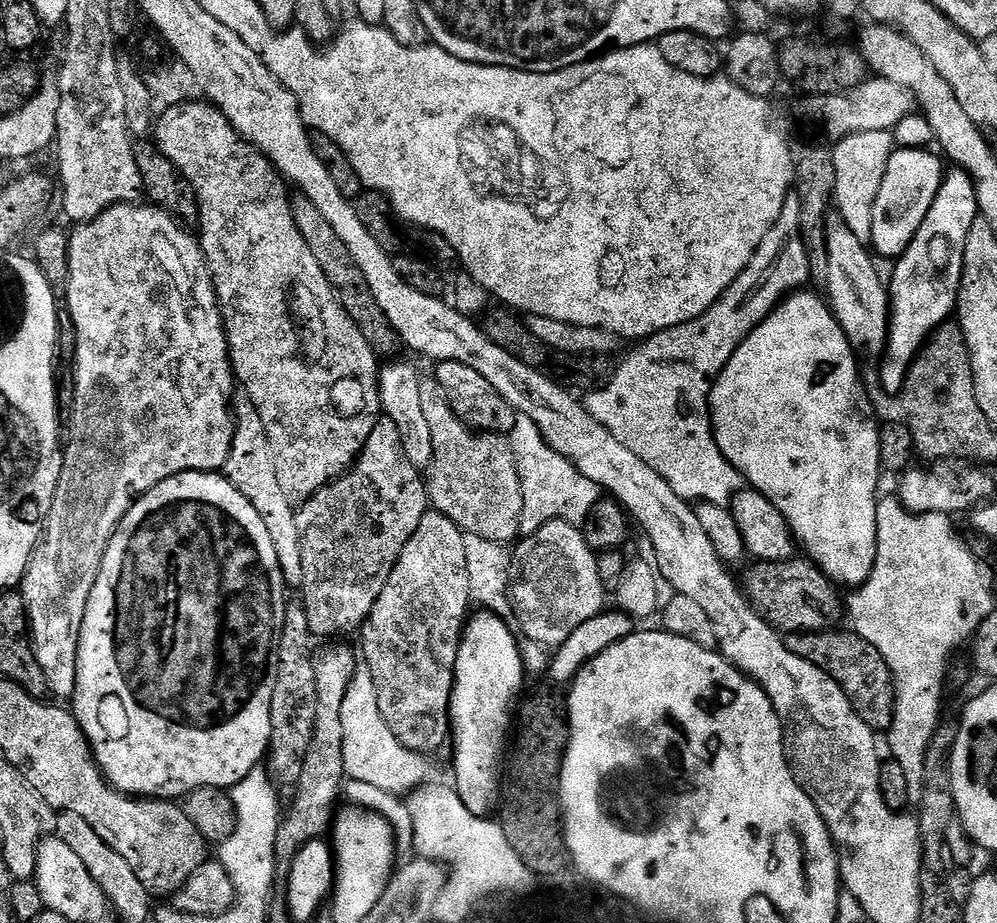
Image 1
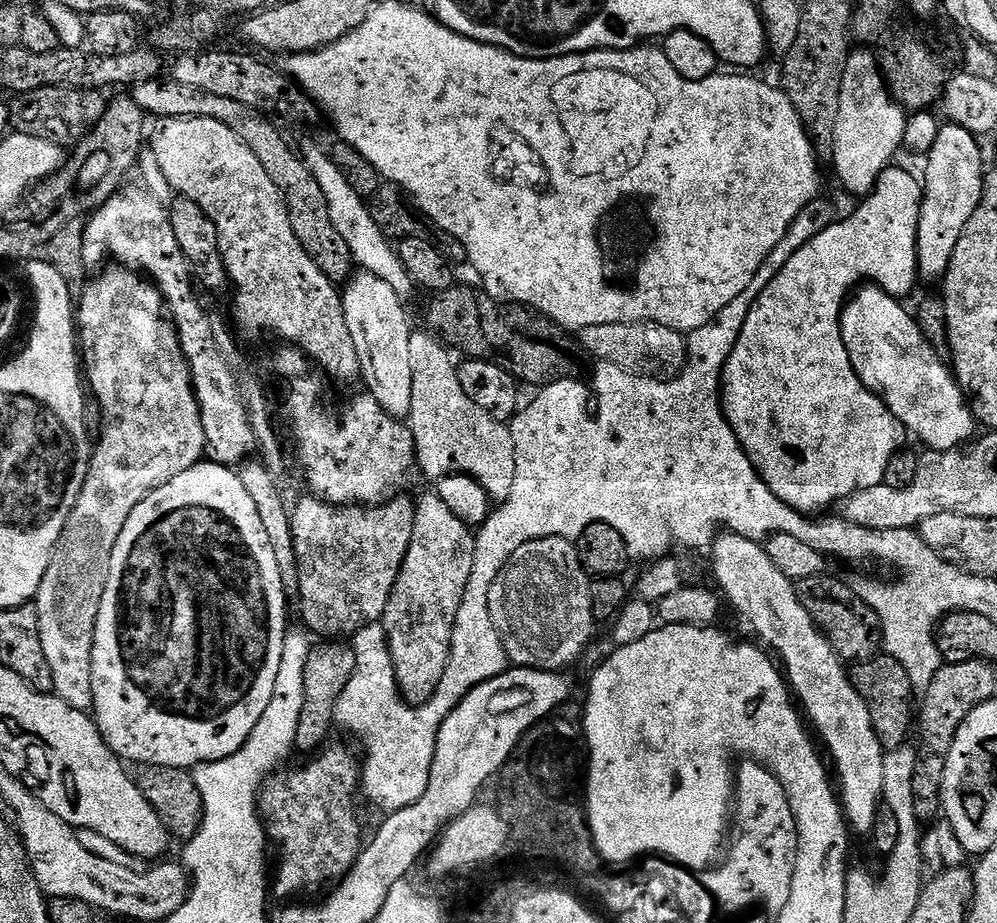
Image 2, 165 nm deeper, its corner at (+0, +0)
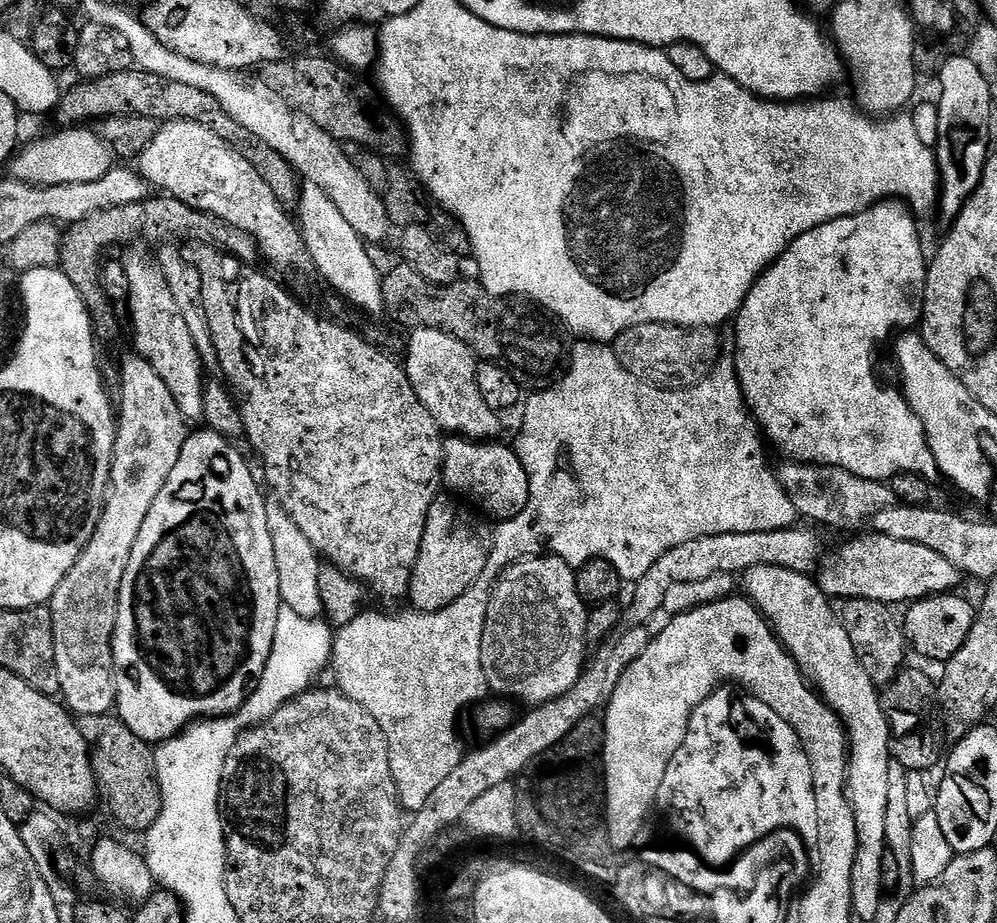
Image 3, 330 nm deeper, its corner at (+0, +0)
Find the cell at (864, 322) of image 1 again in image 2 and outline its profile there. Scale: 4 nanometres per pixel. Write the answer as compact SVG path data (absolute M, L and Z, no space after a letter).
M865 283L847 301L844 313L840 315L842 338L846 342L846 350L850 354L850 362L858 374L858 378L874 395L879 396L898 418L909 433L924 440L924 448L934 452L950 452L961 447L963 440L973 439L972 431L978 428L978 421L973 409L964 405L966 393L956 379L953 369L940 361L937 345L928 341L920 328L920 322L911 311L903 308L901 301L893 296L887 287Z

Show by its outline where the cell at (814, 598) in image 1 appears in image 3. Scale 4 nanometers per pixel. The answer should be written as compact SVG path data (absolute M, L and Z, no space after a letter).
M846 598L845 600L832 600L832 609L836 612L838 622L842 622L842 630L850 634L850 642L854 642L854 650L866 670L866 674L877 684L877 686L887 686L892 683L893 678L905 667L904 648L906 652L906 641L904 629L891 607L882 602L870 602L866 598Z

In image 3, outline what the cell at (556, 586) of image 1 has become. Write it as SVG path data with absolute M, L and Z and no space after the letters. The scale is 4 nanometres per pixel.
M545 554L530 556L508 565L492 586L484 619L482 670L489 693L493 697L507 698L509 701L521 700L528 704L524 706L539 706L566 694L566 690L578 682L586 667L584 639L588 614L589 609L578 594L576 572L565 560Z

